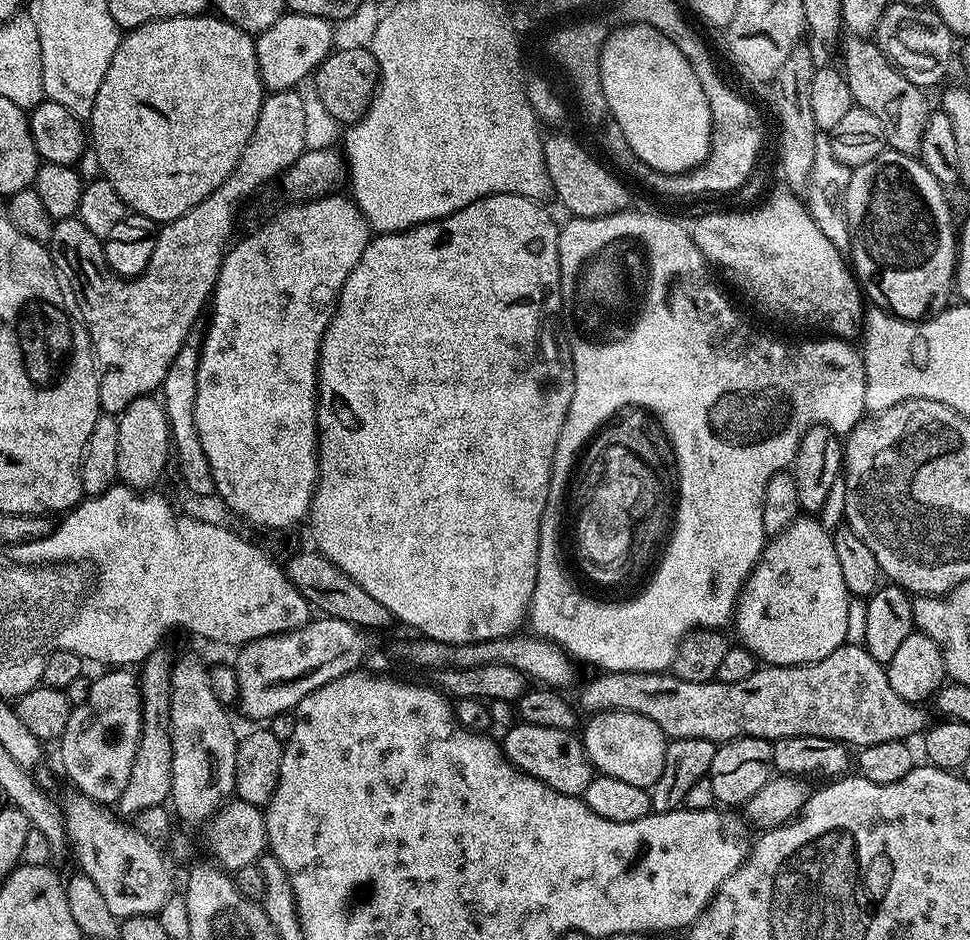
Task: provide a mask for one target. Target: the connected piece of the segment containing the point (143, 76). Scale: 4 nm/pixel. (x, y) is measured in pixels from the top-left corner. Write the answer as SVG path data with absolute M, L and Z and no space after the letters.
M201 14L199 16L166 16L162 20L151 20L142 26L125 31L120 37L118 50L114 50L114 58L110 58L110 70L106 70L106 78L102 78L102 86L98 90L98 98L94 98L92 116L86 122L90 133L90 148L95 152L103 179L118 190L118 198L122 198L125 209L135 215L145 216L163 226L170 220L185 216L191 208L198 206L202 198L206 198L234 170L242 150L250 142L250 134L254 134L254 122L258 122L260 107L266 95L264 83L260 80L258 58L256 57L256 42L249 33L219 15Z

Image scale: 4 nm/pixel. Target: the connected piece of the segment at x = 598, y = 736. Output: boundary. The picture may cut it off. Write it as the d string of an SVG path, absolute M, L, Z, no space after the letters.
M597 712L587 719L582 743L593 769L601 776L619 778L629 786L652 789L654 782L658 782L658 774L662 774L662 762L666 762L669 737L663 730L650 718L629 712Z

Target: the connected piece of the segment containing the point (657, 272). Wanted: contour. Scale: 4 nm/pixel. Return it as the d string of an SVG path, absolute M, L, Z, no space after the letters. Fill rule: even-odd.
M625 210L615 212L609 216L598 218L582 218L581 216L569 219L568 225L560 228L560 240L563 252L588 252L584 260L580 260L580 268L576 268L576 276L572 276L572 292L570 298L560 298L562 309L562 332L565 337L570 334L578 334L580 330L595 330L598 326L617 326L619 324L628 326L631 320L636 320L636 325L627 329L630 338L621 344L615 344L612 348L588 348L588 344L580 344L580 340L567 338L566 352L570 357L572 365L572 377L574 378L574 394L570 398L570 410L566 410L566 422L562 422L562 434L558 434L558 446L554 450L554 462L552 463L552 481L548 487L548 501L544 517L540 523L540 549L538 550L538 574L534 582L534 594L528 604L527 623L532 623L531 631L541 640L551 644L557 644L559 648L568 653L573 661L581 660L584 664L596 668L600 672L657 672L664 674L669 671L676 657L676 651L685 636L693 630L724 630L733 619L736 611L736 600L744 589L744 582L748 579L754 566L760 561L764 553L766 537L762 526L762 494L766 488L766 482L776 472L791 469L792 460L798 454L800 440L810 430L813 424L821 424L837 434L847 434L865 419L866 409L866 374L864 373L864 362L859 351L851 348L849 341L844 338L827 338L828 340L804 340L801 344L787 344L784 340L775 340L764 332L759 332L752 324L744 321L744 316L728 301L728 296L712 281L713 269L704 255L698 250L698 246L692 241L692 233L687 227L675 224L672 220L663 220L652 212L632 212ZM628 236L644 236L648 240L648 246L642 244L640 238L630 240ZM728 336L736 336L736 344L728 345ZM636 396L636 404L653 412L660 419L668 440L672 443L672 452L676 455L676 472L680 475L680 505L674 508L674 527L667 541L667 559L661 564L655 565L652 581L645 586L644 592L637 594L633 600L624 600L621 604L603 604L600 600L591 600L580 592L572 589L570 581L564 577L562 556L552 556L552 524L562 524L560 514L560 499L564 496L564 487L568 484L568 471L576 460L576 455L585 451L586 445L596 436L602 428L609 423L608 420L619 408L624 408Z

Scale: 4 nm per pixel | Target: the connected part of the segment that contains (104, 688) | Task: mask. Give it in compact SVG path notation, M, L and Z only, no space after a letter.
M108 670L105 676L95 677L91 681L89 686L89 697L86 698L86 702L82 702L81 705L73 707L72 713L70 714L70 722L66 722L66 730L59 738L58 747L60 747L60 764L64 767L66 775L72 779L72 784L77 793L81 796L88 796L91 800L96 801L98 804L105 806L112 806L119 801L122 790L126 790L126 786L130 782L130 770L134 766L134 758L136 757L136 751L140 745L140 731L144 725L144 719L142 718L142 706L140 705L140 681L135 675L132 676L131 671L128 670Z

